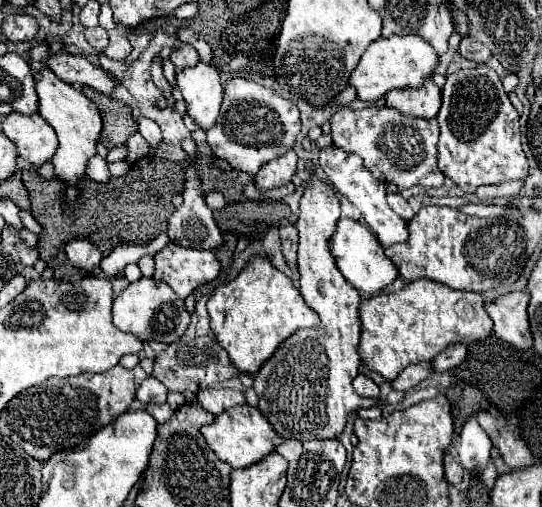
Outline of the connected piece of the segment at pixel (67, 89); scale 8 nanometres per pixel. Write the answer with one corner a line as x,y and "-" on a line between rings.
42,68
34,74
36,94
38,94
38,112
58,134
58,152
52,156
52,164
56,168
56,176
62,178
68,186
68,200
74,202
78,196
78,180
86,172
86,162
96,154
96,140
102,132
100,112
92,100
88,100
80,90
72,84
62,82
50,68

